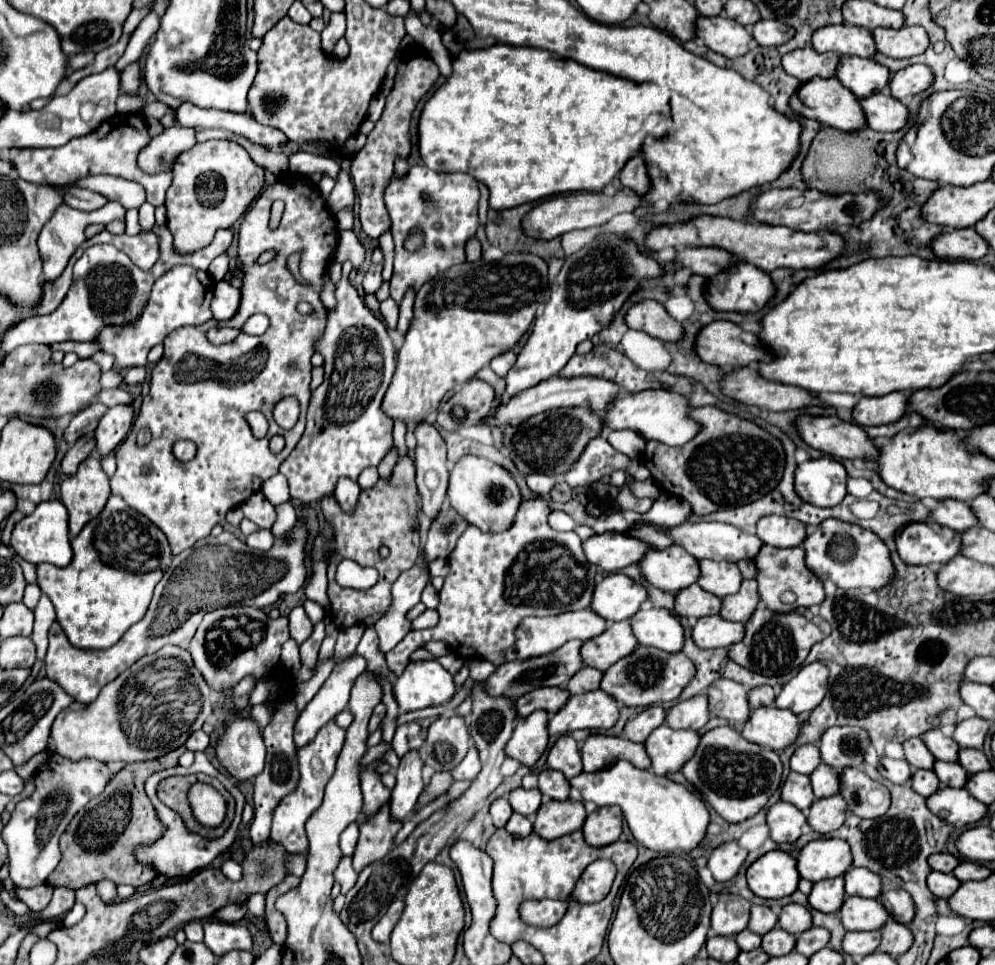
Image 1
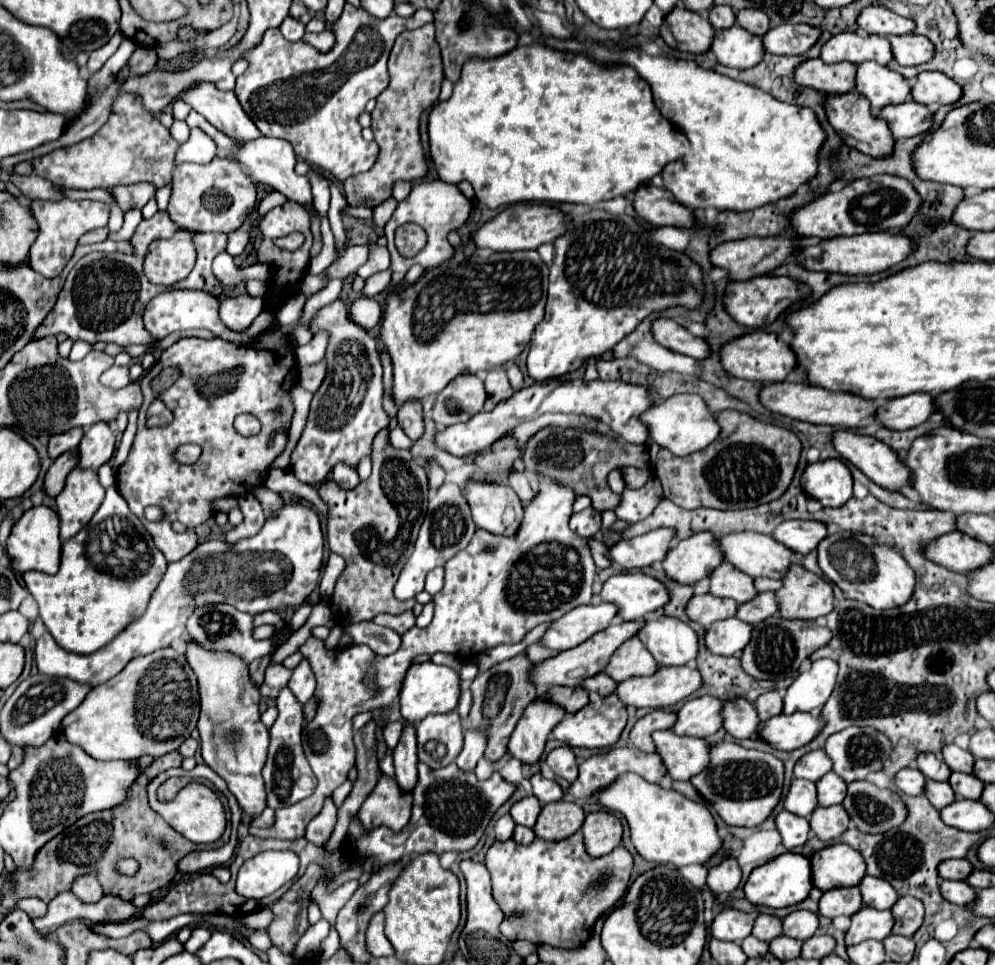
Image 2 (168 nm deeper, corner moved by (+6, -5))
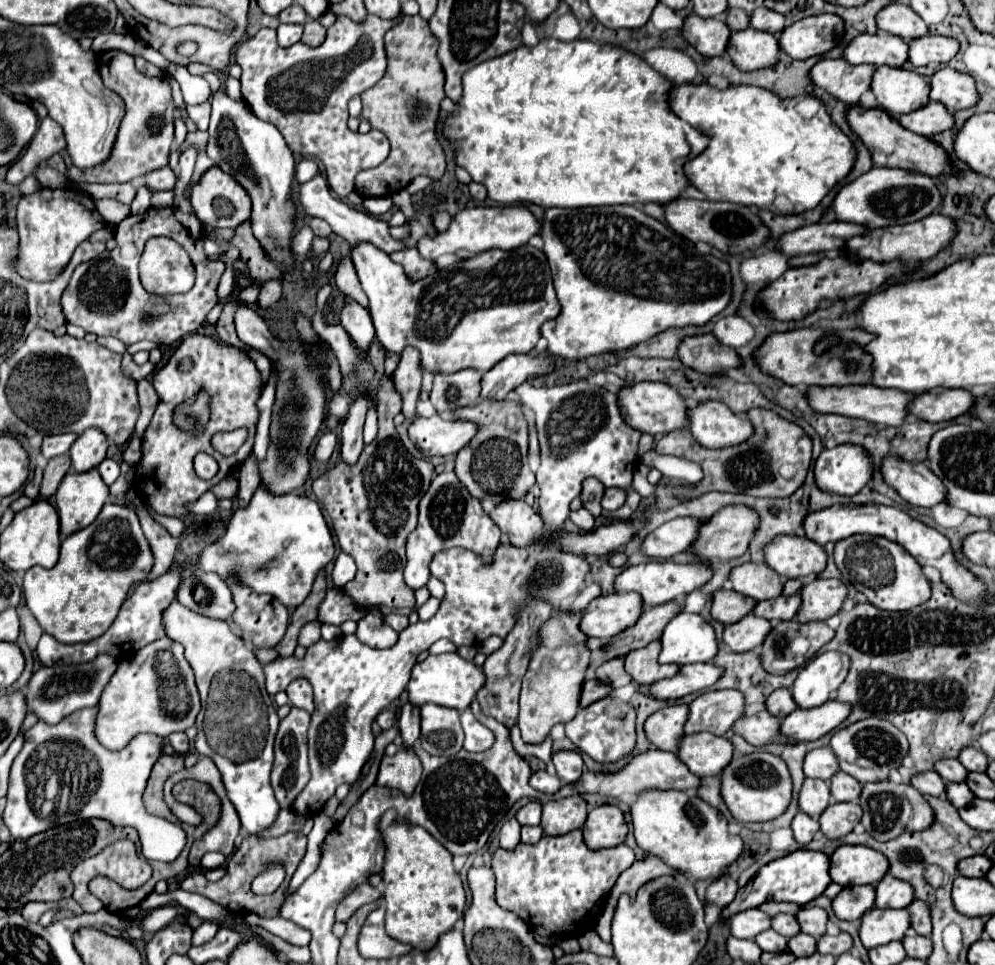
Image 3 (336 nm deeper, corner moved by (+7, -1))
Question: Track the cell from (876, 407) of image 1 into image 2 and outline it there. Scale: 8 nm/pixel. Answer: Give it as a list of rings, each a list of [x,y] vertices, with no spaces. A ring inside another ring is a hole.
[[[908,394],[882,404],[876,418],[890,430],[908,430],[926,422],[934,412],[936,400],[930,394]]]

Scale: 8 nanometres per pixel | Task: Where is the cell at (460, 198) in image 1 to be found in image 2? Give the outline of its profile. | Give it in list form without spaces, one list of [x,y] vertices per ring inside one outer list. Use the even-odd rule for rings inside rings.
[[[442,180],[418,182],[418,184],[414,184],[410,196],[408,196],[406,200],[398,202],[396,212],[392,214],[390,222],[384,226],[384,234],[386,234],[386,238],[388,238],[388,250],[390,250],[390,256],[392,256],[392,270],[394,270],[390,286],[398,286],[398,284],[402,282],[402,278],[406,276],[406,270],[408,270],[410,266],[414,266],[414,264],[424,264],[426,268],[432,268],[432,266],[438,266],[440,262],[448,260],[454,250],[452,250],[452,246],[448,244],[446,236],[448,236],[450,230],[456,230],[456,228],[460,228],[460,226],[466,222],[466,218],[470,216],[470,210],[472,210],[472,202],[470,202],[468,198],[464,198],[464,194],[462,194],[462,192],[458,190],[458,186],[454,186],[454,184],[446,184],[446,182],[442,182]],[[406,222],[420,224],[420,226],[426,230],[426,234],[428,234],[426,246],[424,246],[416,256],[412,256],[412,258],[400,256],[398,250],[396,250],[396,246],[394,246],[394,232],[396,232],[398,226],[402,226],[402,224],[406,224]]]

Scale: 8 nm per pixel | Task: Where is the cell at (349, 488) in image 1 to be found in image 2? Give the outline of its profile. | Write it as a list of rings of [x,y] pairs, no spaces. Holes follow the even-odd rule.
[[[336,464],[334,466],[334,470],[332,470],[332,480],[334,482],[338,482],[342,488],[354,488],[358,482],[360,482],[360,478],[358,478],[358,470],[356,468],[352,468],[352,466],[348,466],[348,464]]]

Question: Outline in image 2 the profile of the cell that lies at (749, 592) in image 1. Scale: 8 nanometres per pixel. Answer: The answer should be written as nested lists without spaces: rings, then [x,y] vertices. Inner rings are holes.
[[[762,592],[760,598],[754,598],[752,602],[740,604],[740,610],[736,612],[736,618],[748,622],[748,624],[758,624],[764,622],[766,618],[778,614],[778,600],[774,592]]]

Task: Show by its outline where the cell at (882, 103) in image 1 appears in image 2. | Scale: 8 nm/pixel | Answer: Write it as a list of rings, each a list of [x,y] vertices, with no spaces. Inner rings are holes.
[[[912,98],[896,106],[886,106],[878,116],[888,122],[890,132],[896,140],[924,134],[934,124],[934,112],[928,110],[928,106],[914,102]]]

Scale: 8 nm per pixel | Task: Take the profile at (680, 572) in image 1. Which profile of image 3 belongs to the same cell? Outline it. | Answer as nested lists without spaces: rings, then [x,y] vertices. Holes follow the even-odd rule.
[[[745,506],[721,508],[703,522],[693,552],[705,560],[733,560],[745,554],[759,518]]]

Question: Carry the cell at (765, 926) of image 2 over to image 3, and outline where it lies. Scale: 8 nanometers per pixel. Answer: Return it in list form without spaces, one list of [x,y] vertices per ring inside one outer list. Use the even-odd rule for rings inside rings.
[[[777,914],[771,918],[771,928],[777,934],[783,934],[785,938],[791,938],[795,934],[799,934],[799,924],[795,920],[793,914]]]

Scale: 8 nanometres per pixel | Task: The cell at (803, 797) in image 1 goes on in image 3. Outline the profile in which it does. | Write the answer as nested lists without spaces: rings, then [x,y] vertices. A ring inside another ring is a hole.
[[[805,778],[799,790],[799,810],[809,814],[811,818],[819,818],[821,812],[829,806],[829,798],[831,798],[831,792],[825,780]]]

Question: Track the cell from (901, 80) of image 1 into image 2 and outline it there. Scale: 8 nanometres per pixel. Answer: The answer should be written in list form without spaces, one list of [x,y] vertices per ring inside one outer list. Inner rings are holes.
[[[922,72],[912,86],[912,98],[930,108],[938,108],[958,102],[962,88],[942,72]]]

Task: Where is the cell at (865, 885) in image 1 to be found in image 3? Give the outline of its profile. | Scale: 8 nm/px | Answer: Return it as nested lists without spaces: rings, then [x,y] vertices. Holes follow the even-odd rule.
[[[889,874],[883,876],[883,880],[877,884],[877,908],[907,908],[913,900],[913,888]]]

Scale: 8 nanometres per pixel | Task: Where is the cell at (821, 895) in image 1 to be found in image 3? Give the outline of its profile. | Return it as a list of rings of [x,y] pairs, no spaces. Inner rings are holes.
[[[847,886],[833,898],[833,912],[839,920],[859,920],[875,904],[873,886]]]

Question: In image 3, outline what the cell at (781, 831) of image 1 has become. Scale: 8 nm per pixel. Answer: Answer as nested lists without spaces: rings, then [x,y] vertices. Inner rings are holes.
[[[797,812],[795,818],[793,818],[793,822],[791,822],[791,830],[793,830],[795,840],[799,844],[807,846],[813,840],[813,834],[819,830],[819,822],[815,818],[809,818],[803,812]]]

